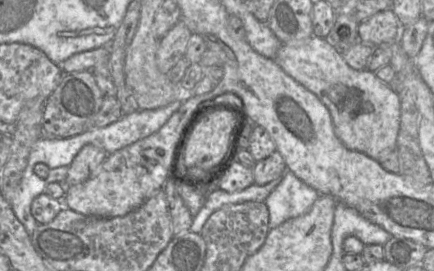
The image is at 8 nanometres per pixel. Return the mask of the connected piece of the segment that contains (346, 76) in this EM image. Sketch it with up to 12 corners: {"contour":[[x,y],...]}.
{"contour":[[314,35],[275,62],[326,106],[346,148],[395,148],[400,98]]}

